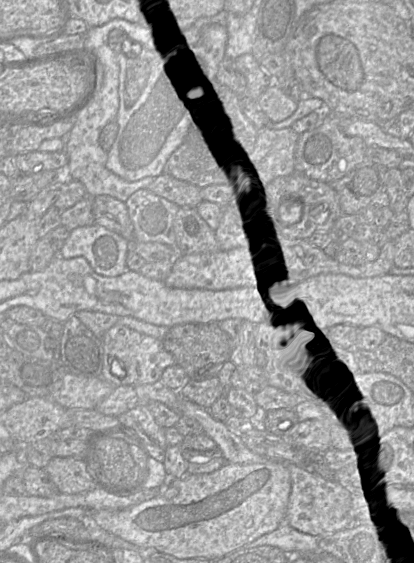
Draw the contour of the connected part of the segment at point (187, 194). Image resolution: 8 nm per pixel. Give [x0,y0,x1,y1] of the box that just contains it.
[147,173,203,208]

